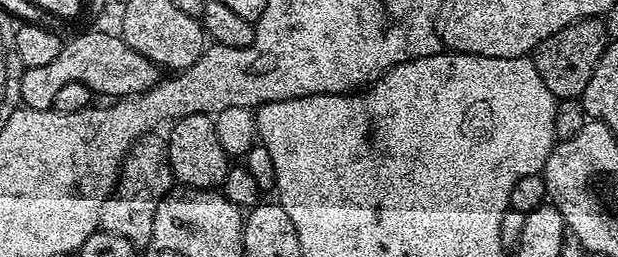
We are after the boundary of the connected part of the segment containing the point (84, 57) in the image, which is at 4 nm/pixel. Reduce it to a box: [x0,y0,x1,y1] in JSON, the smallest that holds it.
[17,32,163,111]

